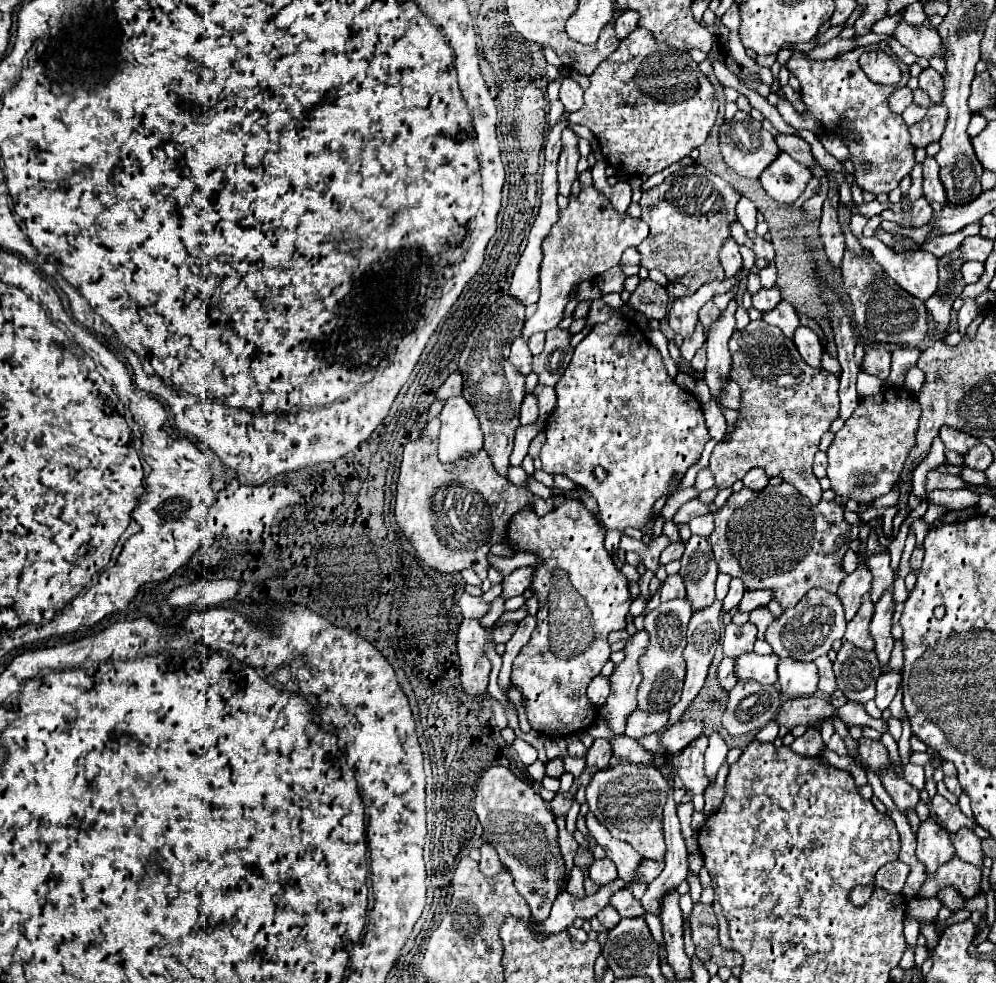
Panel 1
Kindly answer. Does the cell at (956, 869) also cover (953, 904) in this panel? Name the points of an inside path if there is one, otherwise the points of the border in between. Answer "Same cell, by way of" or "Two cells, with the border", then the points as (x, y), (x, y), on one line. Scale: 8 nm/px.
Two cells, with the border (936, 897), (937, 892), (942, 890), (942, 887), (953, 886), (956, 891), (959, 891), (965, 898), (969, 899)

